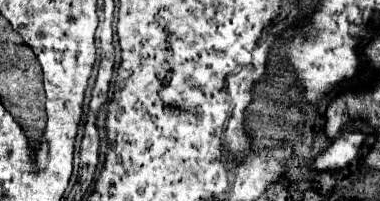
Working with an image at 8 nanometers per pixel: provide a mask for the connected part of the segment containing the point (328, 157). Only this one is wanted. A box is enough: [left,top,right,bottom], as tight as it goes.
[315,133,363,171]

